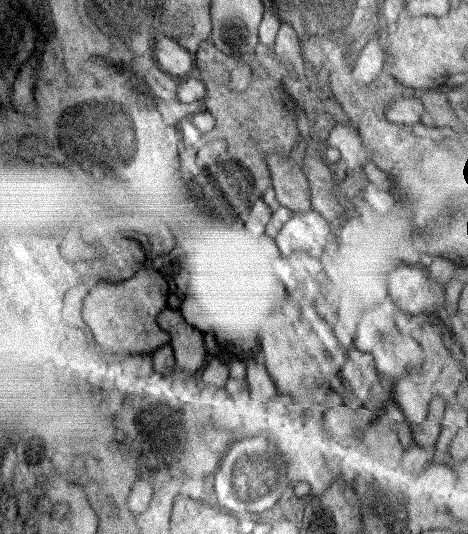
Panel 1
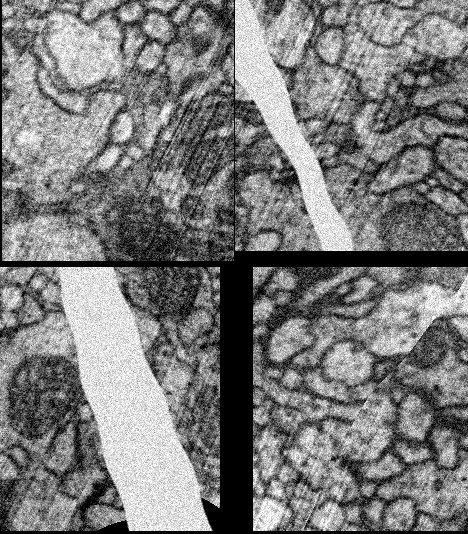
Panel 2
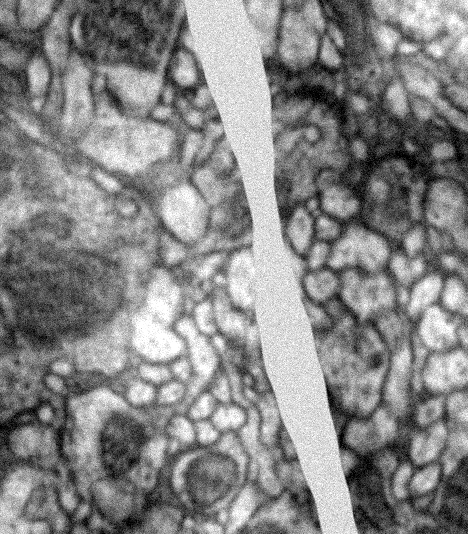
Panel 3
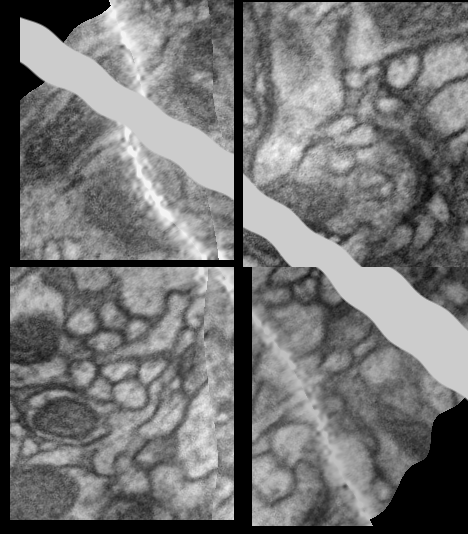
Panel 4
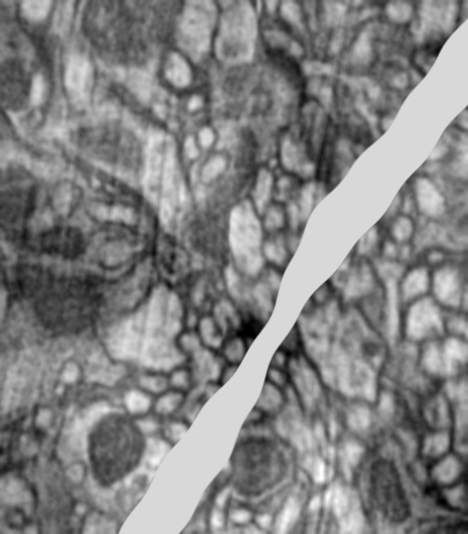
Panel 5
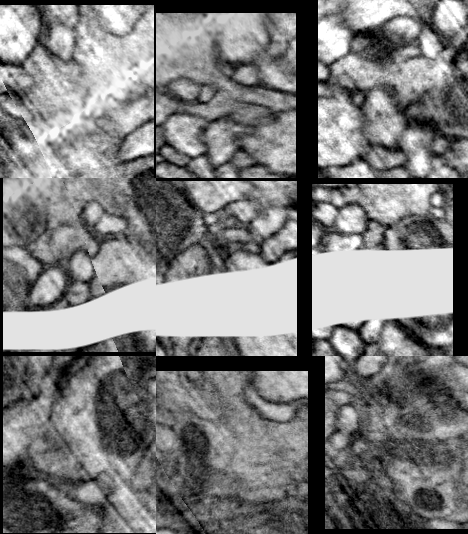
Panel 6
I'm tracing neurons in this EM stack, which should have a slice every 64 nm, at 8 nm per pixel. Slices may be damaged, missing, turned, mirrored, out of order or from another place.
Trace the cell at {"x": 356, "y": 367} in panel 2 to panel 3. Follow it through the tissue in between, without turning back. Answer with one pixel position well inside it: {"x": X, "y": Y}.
{"x": 447, "y": 374}

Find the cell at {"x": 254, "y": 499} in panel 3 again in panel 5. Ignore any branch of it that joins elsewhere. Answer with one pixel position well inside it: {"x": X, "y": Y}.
{"x": 288, "y": 516}

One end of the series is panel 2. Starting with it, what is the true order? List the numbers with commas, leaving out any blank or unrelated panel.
2, 6, 1, 5, 4, 3

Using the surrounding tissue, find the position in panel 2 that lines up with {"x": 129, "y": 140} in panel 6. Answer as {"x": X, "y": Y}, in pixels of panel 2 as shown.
{"x": 386, "y": 168}

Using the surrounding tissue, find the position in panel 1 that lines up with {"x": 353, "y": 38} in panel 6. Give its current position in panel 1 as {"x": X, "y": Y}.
{"x": 392, "y": 375}

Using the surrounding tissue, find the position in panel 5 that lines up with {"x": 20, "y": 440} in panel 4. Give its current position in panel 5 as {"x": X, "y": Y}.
{"x": 251, "y": 522}

